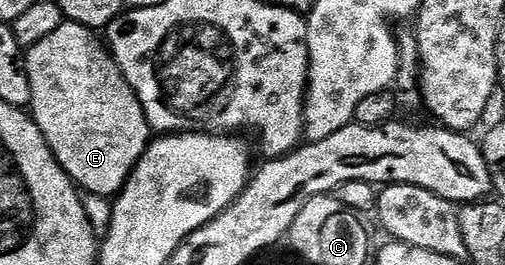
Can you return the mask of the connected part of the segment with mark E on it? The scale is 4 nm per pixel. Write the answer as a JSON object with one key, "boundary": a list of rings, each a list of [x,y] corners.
{"boundary":[[[63,20],[62,25],[56,27],[56,31],[52,31],[52,35],[48,35],[48,39],[40,39],[40,43],[36,43],[30,49],[25,50],[26,74],[30,80],[30,90],[32,91],[29,108],[32,110],[32,116],[34,122],[38,125],[38,130],[44,135],[44,139],[48,143],[48,147],[53,151],[55,159],[60,163],[63,171],[70,176],[71,181],[78,186],[79,190],[114,199],[121,193],[126,185],[126,180],[130,178],[130,172],[134,170],[136,163],[144,155],[146,148],[150,146],[152,130],[148,119],[144,115],[144,107],[140,103],[136,91],[130,89],[130,84],[124,79],[124,75],[118,64],[115,63],[109,48],[101,40],[98,42],[94,37],[97,37],[95,30],[78,25],[75,21]]]}

